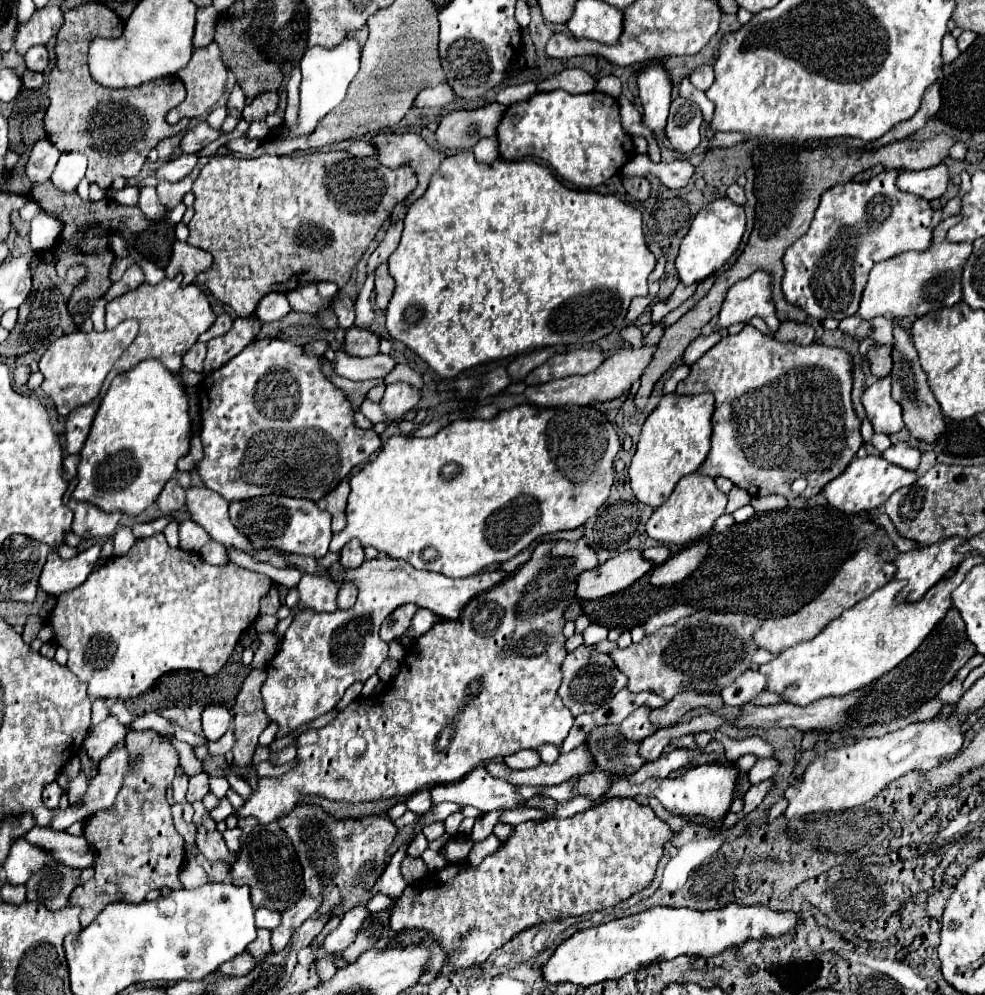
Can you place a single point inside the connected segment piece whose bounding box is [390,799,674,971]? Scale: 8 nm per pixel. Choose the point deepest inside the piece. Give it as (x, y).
(545, 872)

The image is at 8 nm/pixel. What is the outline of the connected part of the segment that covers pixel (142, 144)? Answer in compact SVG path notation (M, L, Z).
M82 3L64 13L64 25L58 31L54 53L56 63L48 75L48 111L44 129L58 151L80 151L88 157L86 179L108 189L116 177L136 177L148 153L166 137L174 137L188 127L188 119L170 125L166 113L186 97L184 83L176 75L154 79L138 87L108 89L92 83L86 65L88 43L94 37L120 37L124 21L104 3Z

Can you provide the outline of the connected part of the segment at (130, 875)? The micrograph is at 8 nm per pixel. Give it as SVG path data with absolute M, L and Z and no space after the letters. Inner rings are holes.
M154 729L130 731L124 745L132 755L132 763L116 803L112 809L98 811L84 823L84 837L98 851L98 859L94 863L94 881L76 887L70 895L70 903L82 909L82 927L88 927L108 903L140 903L152 889L180 889L178 869L184 861L184 839L174 829L170 803L166 801L166 789L180 763L178 751Z

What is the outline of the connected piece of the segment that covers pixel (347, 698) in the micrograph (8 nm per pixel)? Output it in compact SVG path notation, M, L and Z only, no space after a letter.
M356 682L354 685L350 685L350 687L346 689L346 693L344 693L344 697L338 701L336 709L338 709L338 711L342 711L342 709L344 709L348 703L352 703L354 699L360 697L363 685L363 682Z

